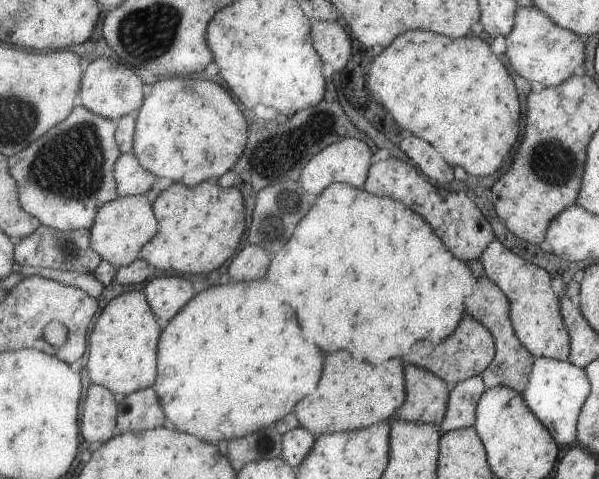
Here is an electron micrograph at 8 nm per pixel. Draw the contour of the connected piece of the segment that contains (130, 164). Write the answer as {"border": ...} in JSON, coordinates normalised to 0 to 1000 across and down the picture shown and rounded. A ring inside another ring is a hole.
{"border":[[[205,319],[192,347],[199,411],[240,407],[259,388],[262,370],[224,322]]]}

